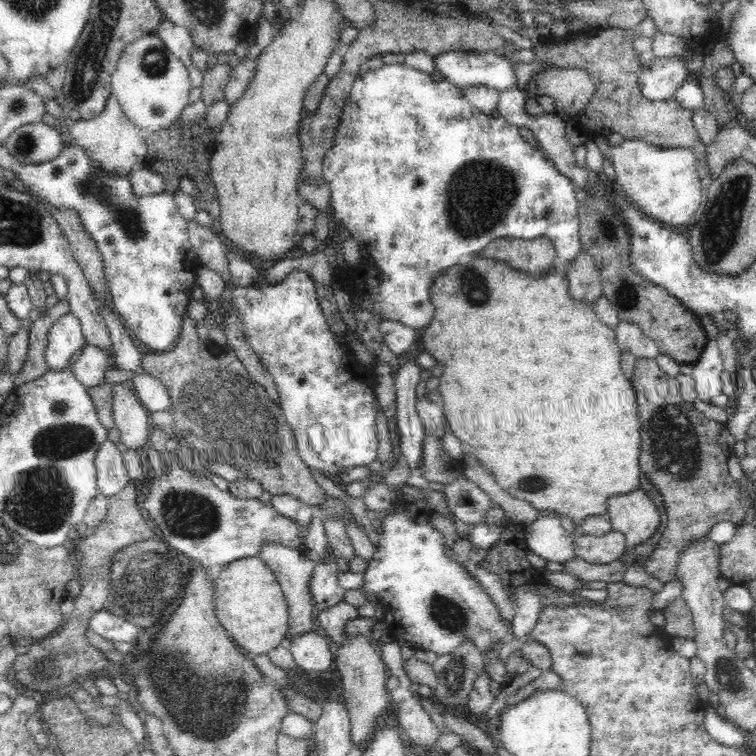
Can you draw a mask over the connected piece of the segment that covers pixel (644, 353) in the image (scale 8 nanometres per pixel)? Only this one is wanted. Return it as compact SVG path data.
M621 320L613 328L620 351L629 352L634 358L656 358L659 355L658 346L637 325Z

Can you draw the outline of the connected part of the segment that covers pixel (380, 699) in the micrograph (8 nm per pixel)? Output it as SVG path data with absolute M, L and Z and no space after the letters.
M354 635L348 637L337 649L336 668L342 676L342 697L350 712L350 741L352 746L363 747L379 726L379 714L385 710L390 699L385 682L388 670L382 660L380 649L374 647L368 636Z

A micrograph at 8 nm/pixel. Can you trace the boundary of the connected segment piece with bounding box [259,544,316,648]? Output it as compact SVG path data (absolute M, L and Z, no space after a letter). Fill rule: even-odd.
M266 544L261 546L259 558L270 567L280 583L284 595L286 595L286 605L288 605L288 630L287 637L281 640L281 645L289 648L291 642L300 635L310 632L316 620L313 598L309 591L309 582L313 573L315 563L306 556L305 553L292 547Z

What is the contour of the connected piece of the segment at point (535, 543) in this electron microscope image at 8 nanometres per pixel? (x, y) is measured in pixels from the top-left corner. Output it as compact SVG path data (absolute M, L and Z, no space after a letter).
M541 516L526 525L526 547L548 562L566 564L574 560L574 539L575 536L562 527L558 516Z

